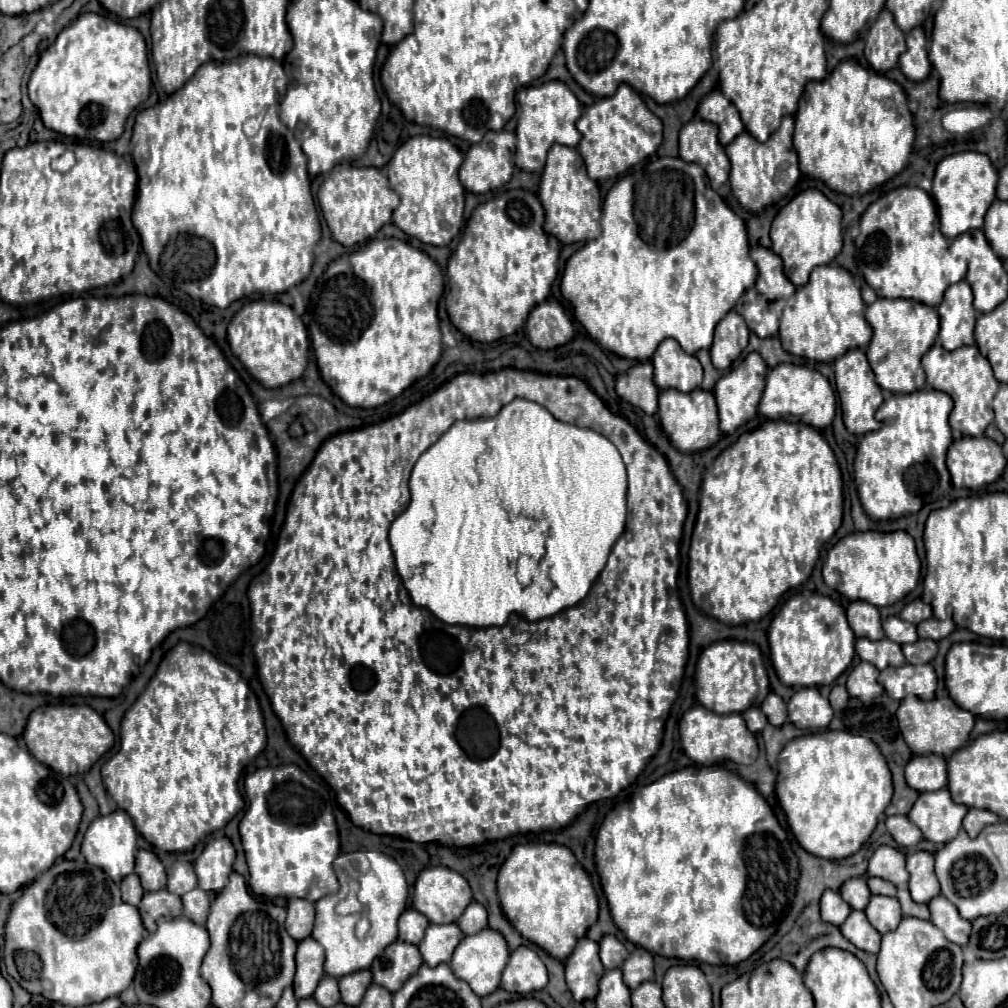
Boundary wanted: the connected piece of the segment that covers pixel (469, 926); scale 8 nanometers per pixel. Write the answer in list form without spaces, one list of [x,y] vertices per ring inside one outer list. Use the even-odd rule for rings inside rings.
[[[472,901],[472,903],[466,907],[466,911],[460,915],[460,919],[458,919],[456,923],[458,923],[458,927],[462,929],[462,933],[474,935],[474,933],[478,933],[478,931],[482,931],[482,929],[488,927],[486,909],[484,909],[480,903]]]

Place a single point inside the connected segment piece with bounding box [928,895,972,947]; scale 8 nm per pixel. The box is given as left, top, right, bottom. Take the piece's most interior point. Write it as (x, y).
(944, 916)

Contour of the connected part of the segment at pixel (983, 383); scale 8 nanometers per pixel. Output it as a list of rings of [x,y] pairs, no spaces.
[[[938,343],[922,357],[922,365],[926,371],[926,383],[930,389],[944,391],[952,397],[954,409],[950,413],[950,427],[960,431],[962,435],[982,437],[984,429],[992,423],[994,411],[992,411],[992,399],[1000,387],[996,381],[992,367],[988,359],[978,351],[976,345],[960,347],[954,351],[942,349]]]

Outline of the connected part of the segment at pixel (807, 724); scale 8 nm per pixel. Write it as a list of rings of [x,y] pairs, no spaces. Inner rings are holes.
[[[802,687],[788,701],[788,719],[798,729],[826,729],[832,721],[832,707],[816,687]]]

